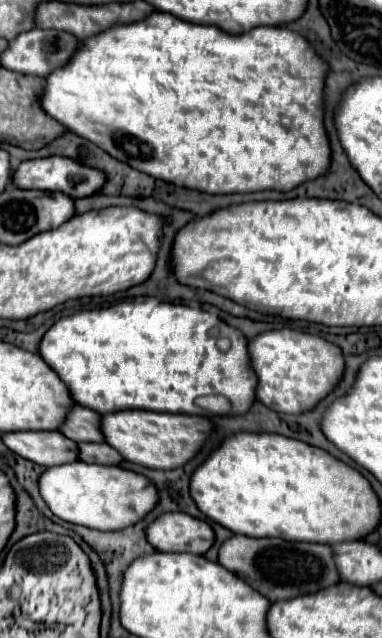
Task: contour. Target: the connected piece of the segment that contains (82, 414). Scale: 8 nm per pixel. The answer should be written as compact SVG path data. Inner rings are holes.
M75 406L59 432L75 442L103 442L103 434L99 434L99 418L103 418L99 412Z

